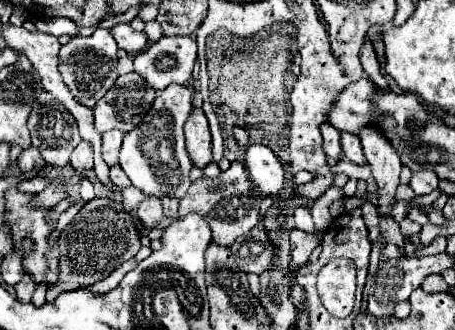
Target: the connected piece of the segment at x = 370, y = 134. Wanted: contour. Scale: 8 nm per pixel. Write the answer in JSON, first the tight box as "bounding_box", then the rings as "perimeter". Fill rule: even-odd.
{"bounding_box":[359,131,401,215],"perimeter":[[[365,131],[365,135],[359,137],[363,143],[363,151],[367,157],[367,163],[373,171],[373,177],[379,187],[379,209],[385,215],[391,215],[391,205],[395,203],[395,189],[399,185],[399,173],[401,173],[401,161],[397,151],[393,151],[391,143],[381,137],[379,131]]]}

